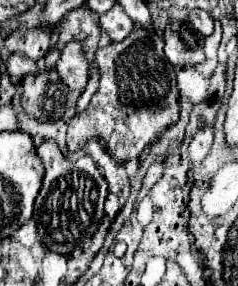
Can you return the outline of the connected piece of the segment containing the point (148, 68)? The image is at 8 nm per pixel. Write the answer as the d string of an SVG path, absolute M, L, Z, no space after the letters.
M134 28L122 42L110 42L96 52L100 64L100 88L88 108L76 114L68 126L68 150L78 150L90 138L100 138L118 162L138 158L168 126L178 120L178 86L174 66L164 56L164 40L154 28Z

